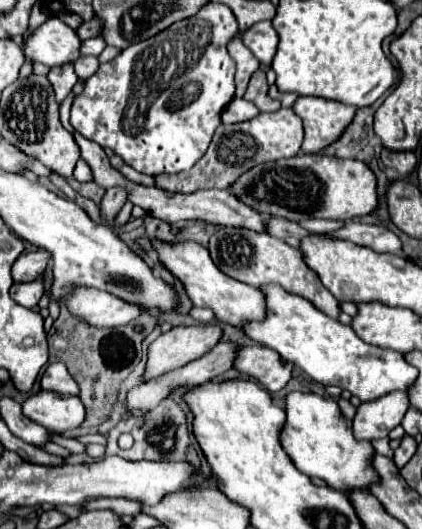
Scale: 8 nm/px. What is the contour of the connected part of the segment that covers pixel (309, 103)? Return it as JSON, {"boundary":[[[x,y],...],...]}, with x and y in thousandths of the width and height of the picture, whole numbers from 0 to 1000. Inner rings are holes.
{"boundary":[[[706,181],[692,208],[720,231],[720,268],[716,287],[739,291],[791,268],[810,246],[834,231],[844,200],[820,200],[791,189]]]}

